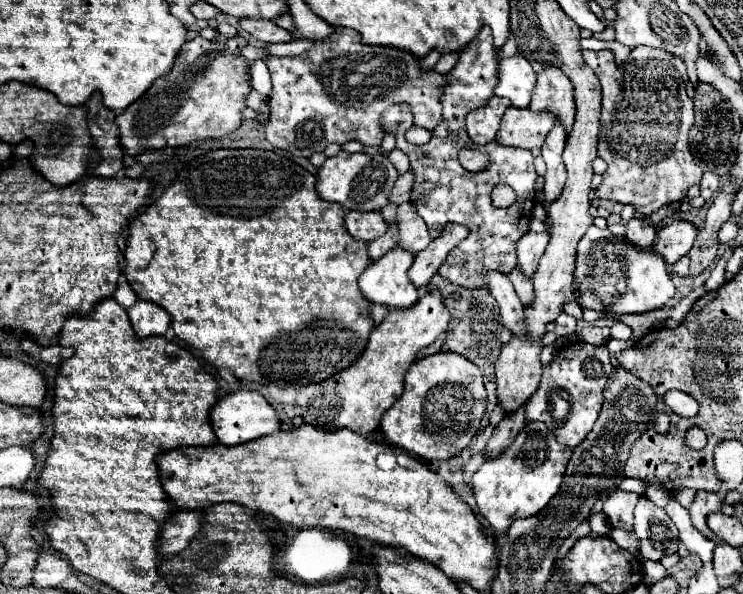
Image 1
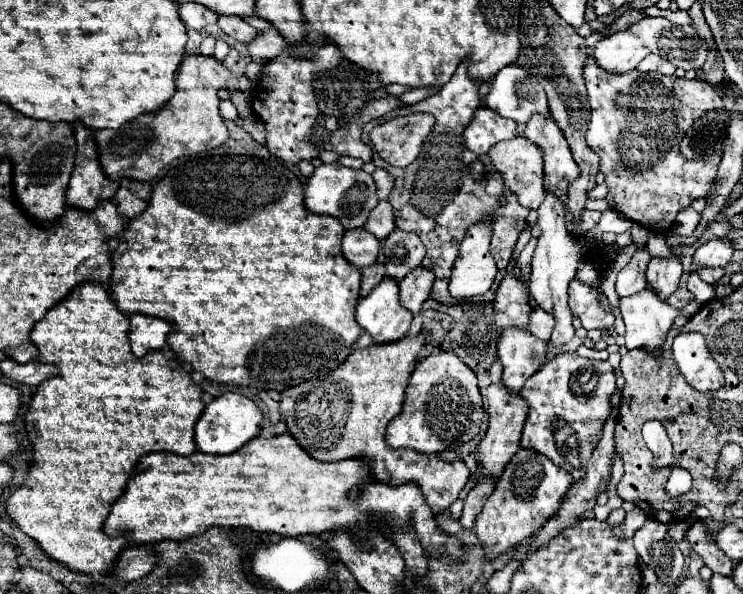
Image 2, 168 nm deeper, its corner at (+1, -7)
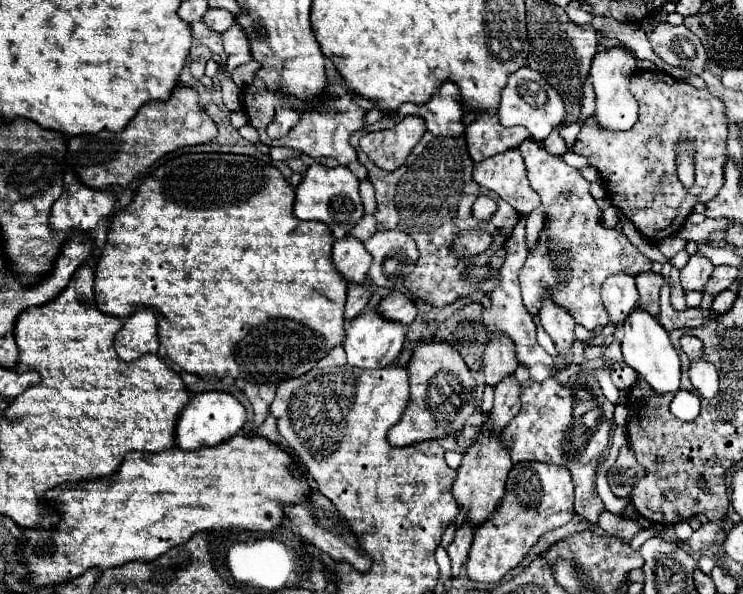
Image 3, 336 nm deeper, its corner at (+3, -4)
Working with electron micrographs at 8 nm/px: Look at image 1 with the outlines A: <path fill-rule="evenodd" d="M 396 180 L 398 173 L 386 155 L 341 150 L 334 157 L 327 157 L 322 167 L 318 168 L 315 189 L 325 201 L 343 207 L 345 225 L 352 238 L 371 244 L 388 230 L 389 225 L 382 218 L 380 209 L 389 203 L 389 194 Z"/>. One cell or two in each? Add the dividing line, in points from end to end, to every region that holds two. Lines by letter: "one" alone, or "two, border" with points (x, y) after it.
A: two, border (379, 212), (377, 210), (366, 212), (351, 210), (346, 213)

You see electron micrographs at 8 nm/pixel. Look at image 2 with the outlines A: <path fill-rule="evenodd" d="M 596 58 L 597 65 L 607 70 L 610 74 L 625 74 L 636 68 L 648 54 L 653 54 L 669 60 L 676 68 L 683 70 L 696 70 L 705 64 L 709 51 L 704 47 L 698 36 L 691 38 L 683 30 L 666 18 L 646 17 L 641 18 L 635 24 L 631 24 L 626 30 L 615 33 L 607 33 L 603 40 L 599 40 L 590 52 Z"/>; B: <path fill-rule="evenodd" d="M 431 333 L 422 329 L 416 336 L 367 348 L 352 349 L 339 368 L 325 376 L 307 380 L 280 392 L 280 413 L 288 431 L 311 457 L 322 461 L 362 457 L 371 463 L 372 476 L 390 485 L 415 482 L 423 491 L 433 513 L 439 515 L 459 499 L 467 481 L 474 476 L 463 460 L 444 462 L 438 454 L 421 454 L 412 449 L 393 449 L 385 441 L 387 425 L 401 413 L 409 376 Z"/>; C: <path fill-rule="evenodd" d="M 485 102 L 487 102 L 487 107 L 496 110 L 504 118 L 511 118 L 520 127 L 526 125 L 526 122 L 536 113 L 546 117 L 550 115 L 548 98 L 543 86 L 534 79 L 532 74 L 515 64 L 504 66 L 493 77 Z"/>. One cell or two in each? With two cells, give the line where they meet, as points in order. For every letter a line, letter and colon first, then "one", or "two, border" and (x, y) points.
A: one
B: one
C: one

